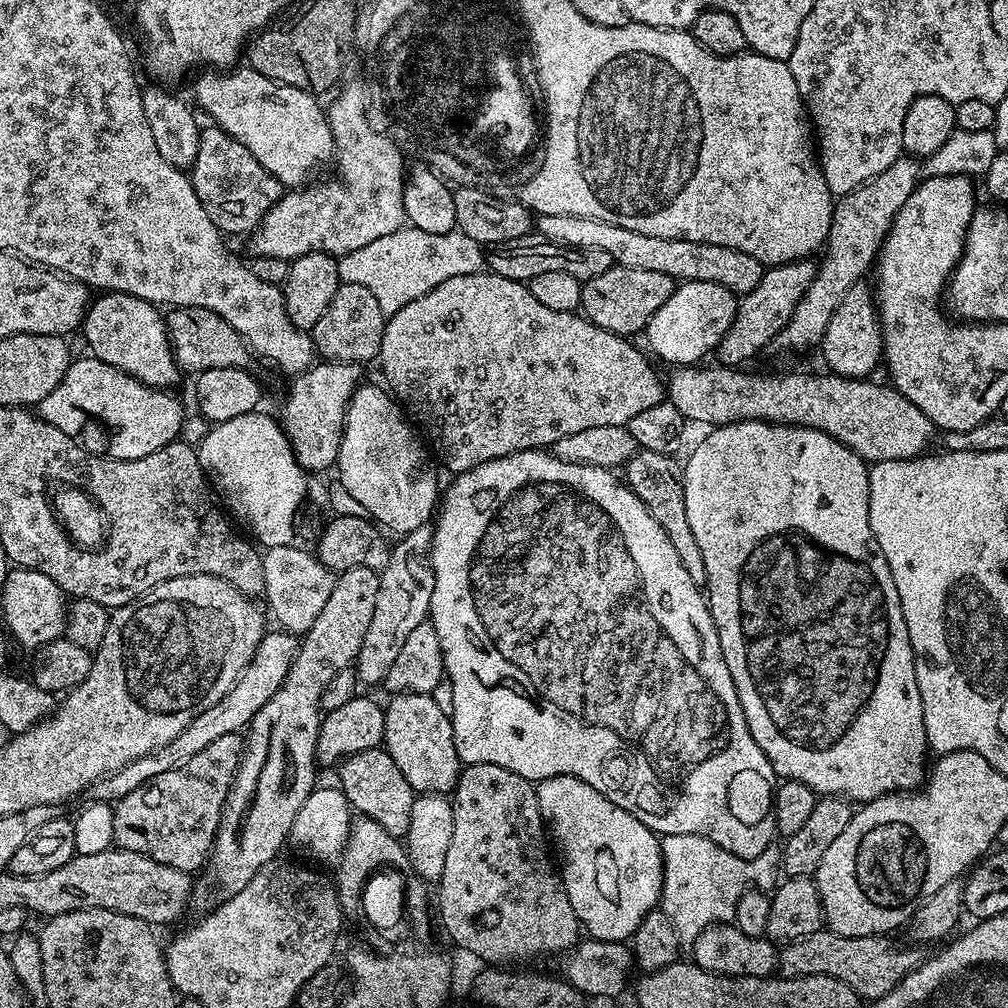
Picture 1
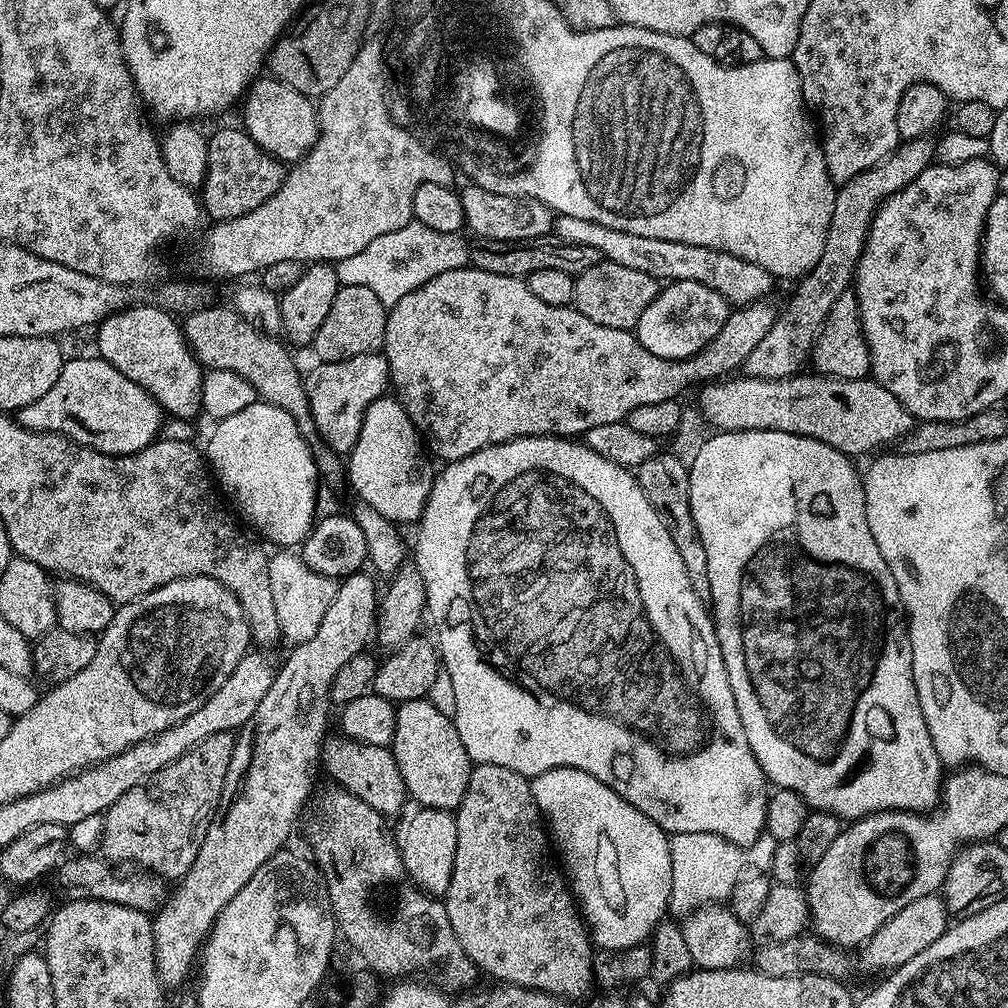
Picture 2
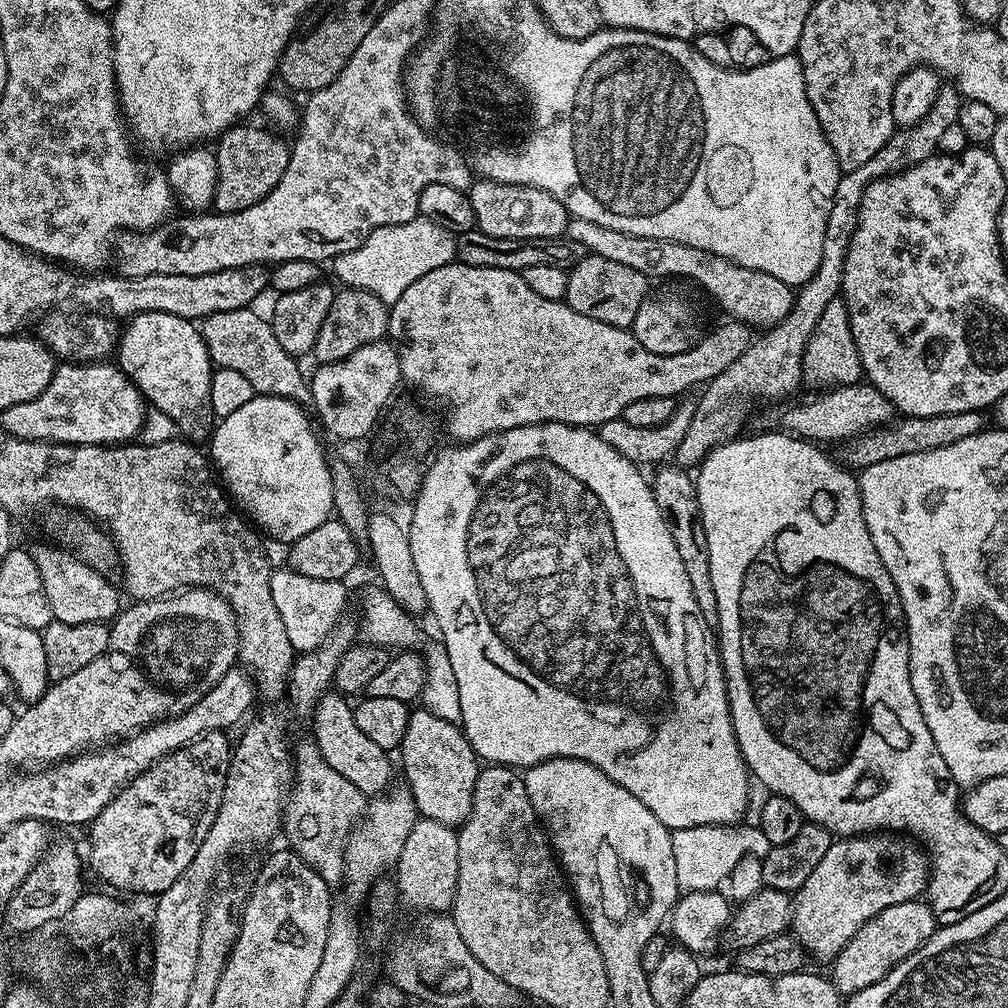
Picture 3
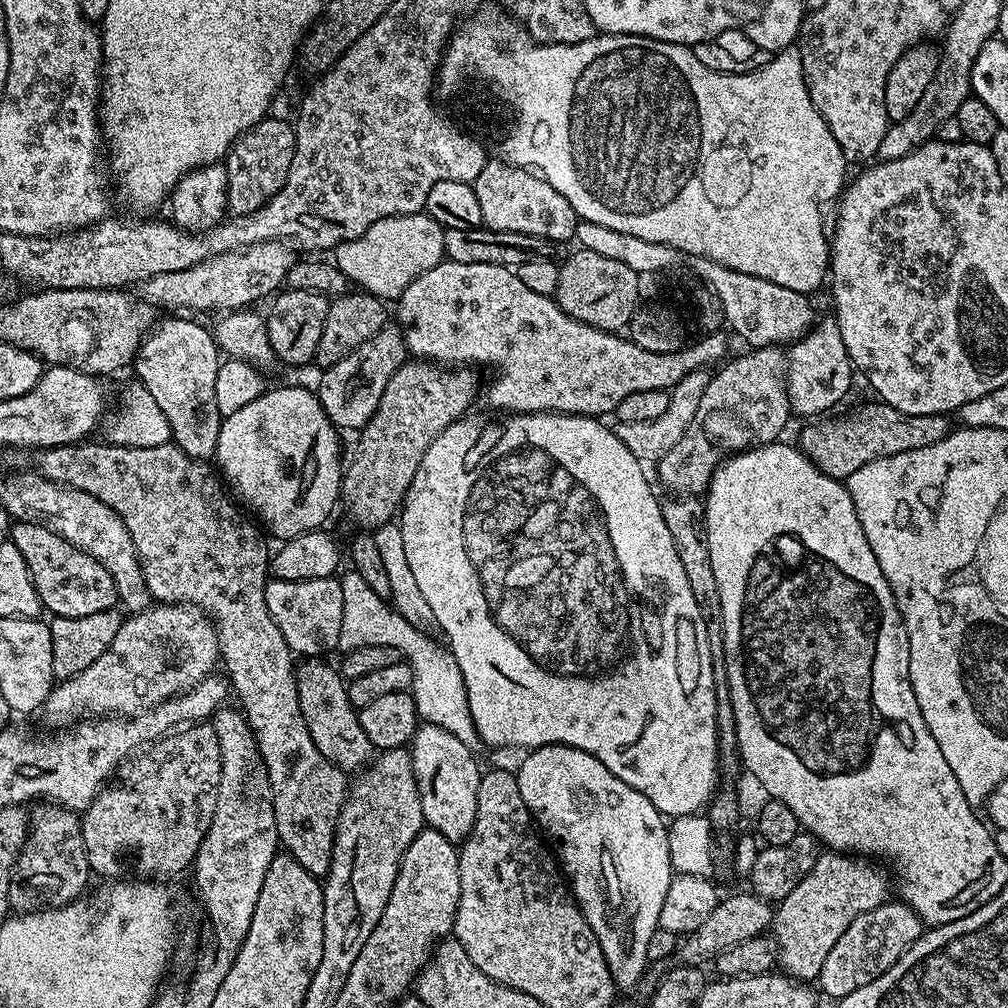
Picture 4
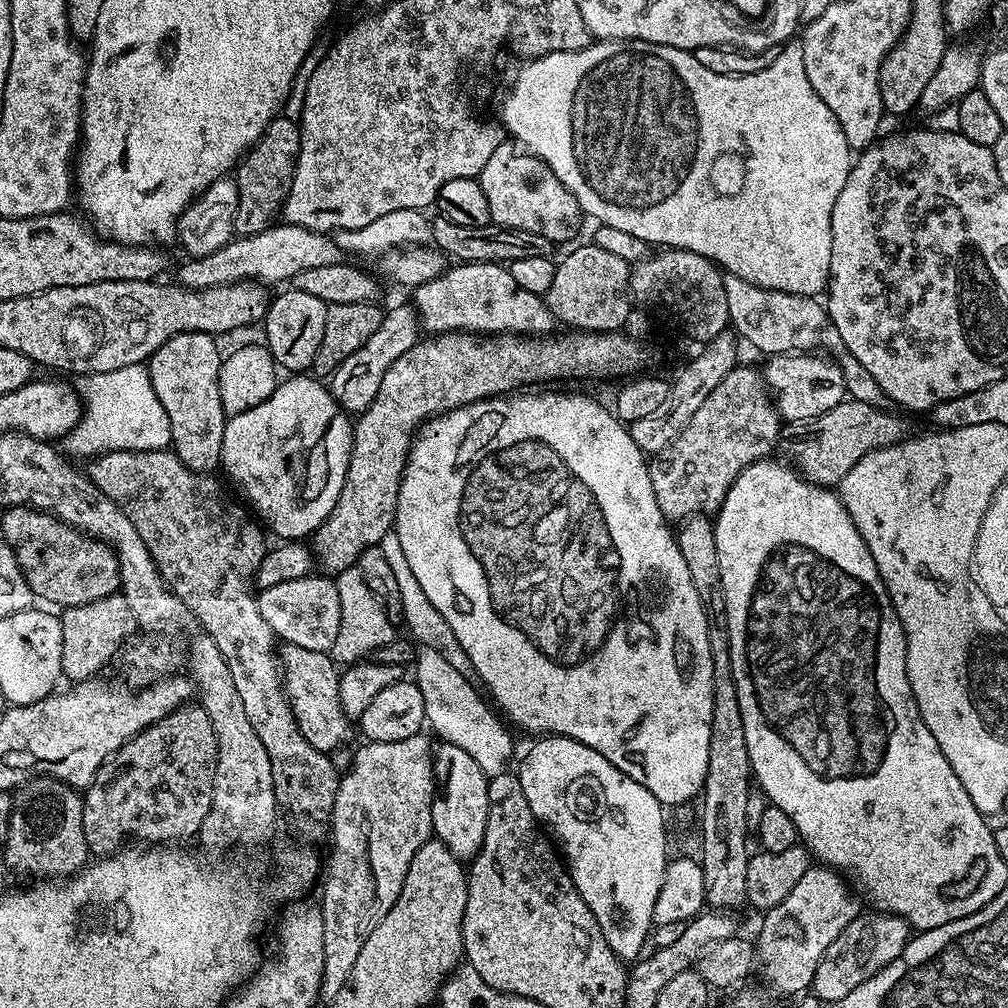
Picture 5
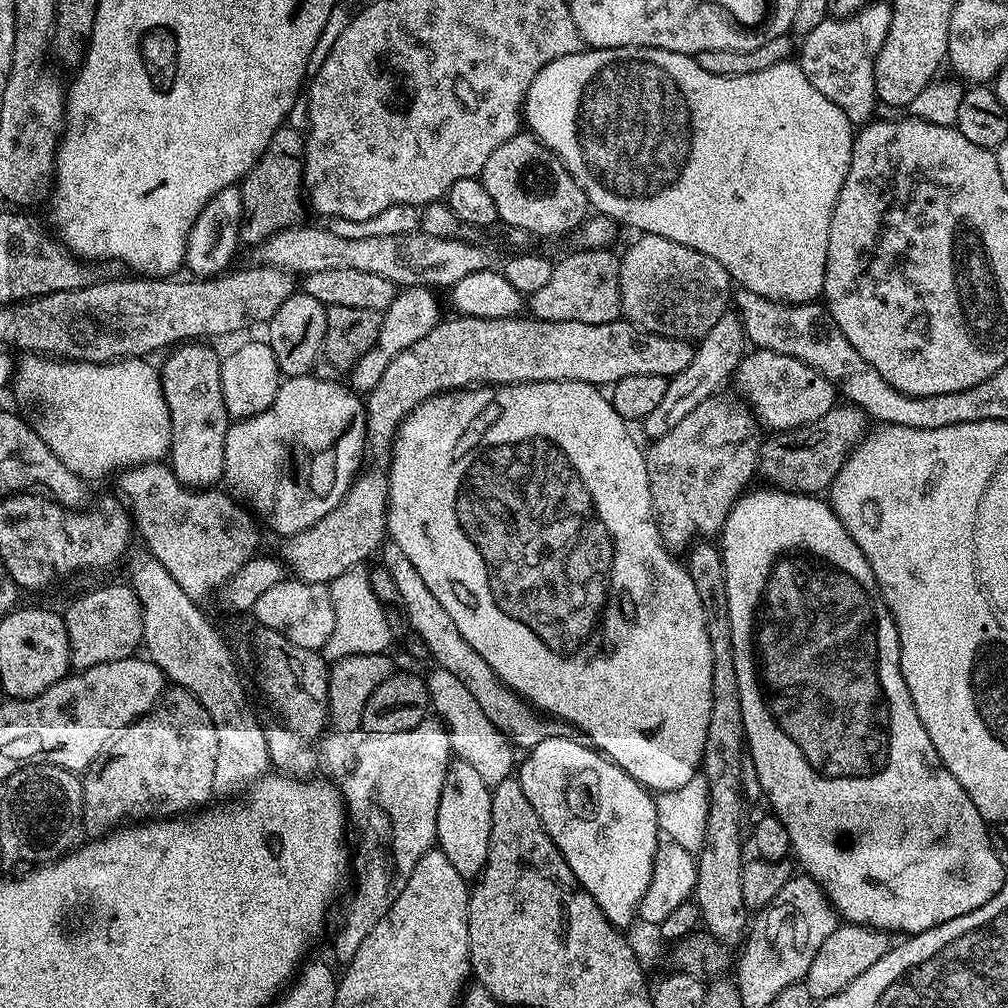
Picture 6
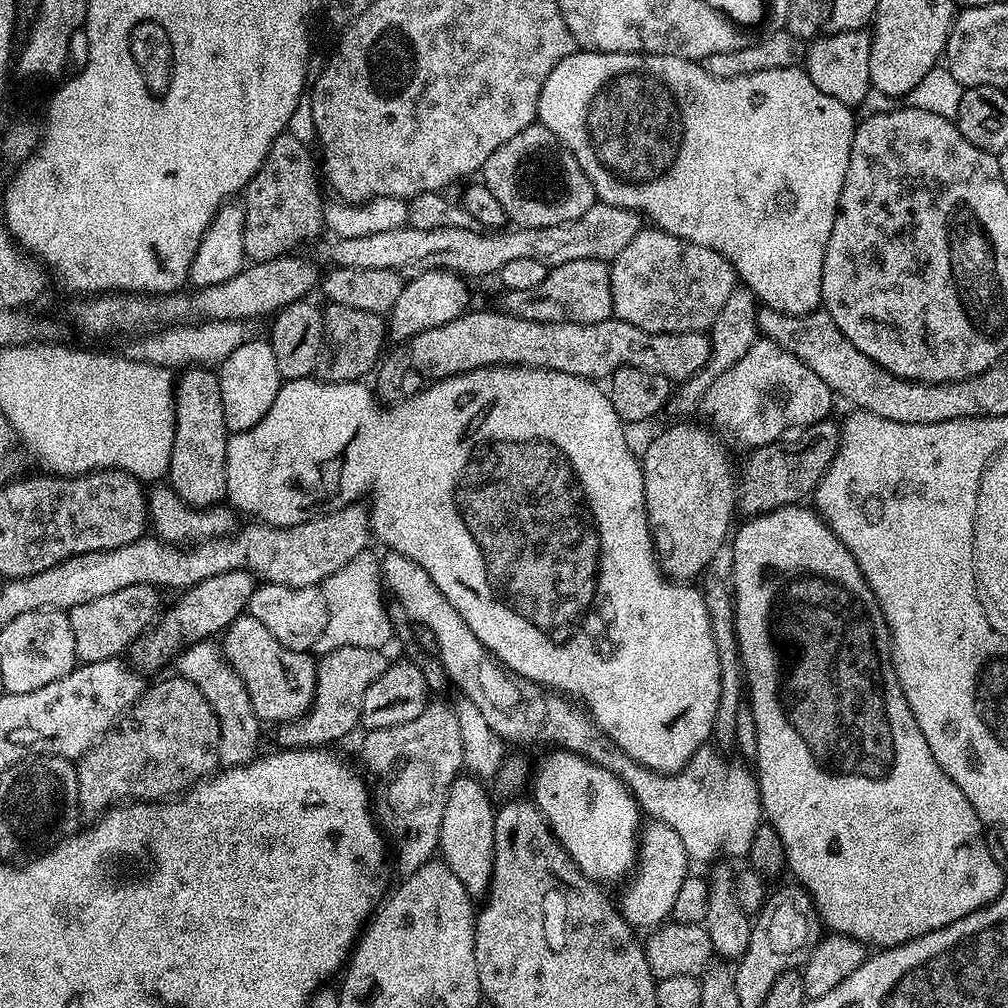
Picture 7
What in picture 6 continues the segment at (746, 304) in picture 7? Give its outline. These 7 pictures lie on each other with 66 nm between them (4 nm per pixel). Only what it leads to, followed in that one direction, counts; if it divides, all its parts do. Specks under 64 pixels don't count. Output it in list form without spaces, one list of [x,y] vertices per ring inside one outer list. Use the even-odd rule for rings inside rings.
[[[726,311],[722,314],[722,318],[718,318],[718,322],[714,322],[710,334],[706,334],[695,345],[690,366],[686,366],[682,374],[669,379],[666,394],[659,400],[658,407],[650,414],[646,414],[642,428],[648,435],[647,439],[653,441],[662,438],[662,434],[670,434],[670,430],[674,430],[674,426],[678,426],[678,422],[682,422],[682,418],[686,418],[686,414],[694,410],[694,406],[702,406],[706,398],[717,395],[723,389],[720,387],[735,377],[736,370],[745,355],[746,337],[740,317],[735,311]]]

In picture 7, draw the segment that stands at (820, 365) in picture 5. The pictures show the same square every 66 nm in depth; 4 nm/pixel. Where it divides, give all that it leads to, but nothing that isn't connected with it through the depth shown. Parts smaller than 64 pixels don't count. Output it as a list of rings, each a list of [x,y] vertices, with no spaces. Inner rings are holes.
[[[757,338],[754,346],[706,390],[698,412],[725,441],[745,444],[745,449],[751,450],[829,419],[832,400],[833,392],[810,366],[772,340]]]

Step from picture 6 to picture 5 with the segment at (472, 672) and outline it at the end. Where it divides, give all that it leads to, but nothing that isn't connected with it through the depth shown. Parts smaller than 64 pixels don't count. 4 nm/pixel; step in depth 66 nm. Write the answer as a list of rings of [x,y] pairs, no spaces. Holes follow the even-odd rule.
[[[395,531],[388,532],[386,538],[382,538],[382,542],[378,545],[378,552],[384,555],[384,564],[392,571],[396,592],[400,595],[400,612],[404,615],[405,626],[408,627],[407,635],[417,645],[438,651],[456,670],[465,674],[471,673],[473,669],[468,652],[462,650],[462,646],[458,646],[458,638],[454,638],[454,630],[450,630],[450,622],[446,622],[446,618],[442,618],[438,610],[434,610],[434,602],[430,602],[430,598],[426,598],[426,593],[422,591],[422,586],[418,586],[418,578],[414,578],[414,570],[410,570],[410,562],[406,562],[402,542],[398,542]]]

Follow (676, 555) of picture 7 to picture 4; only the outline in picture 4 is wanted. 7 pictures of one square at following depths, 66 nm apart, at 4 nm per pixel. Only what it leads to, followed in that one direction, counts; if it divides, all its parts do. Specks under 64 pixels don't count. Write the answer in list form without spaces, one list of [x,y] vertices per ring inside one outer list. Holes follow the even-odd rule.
[[[773,346],[744,351],[748,352],[742,353],[741,356],[733,355],[727,363],[712,372],[710,382],[706,386],[706,394],[702,394],[702,403],[694,413],[694,422],[690,422],[686,434],[682,434],[682,439],[658,461],[660,480],[669,488],[669,493],[681,496],[703,493],[717,468],[724,463],[726,454],[747,452],[750,448],[759,448],[761,444],[775,444],[783,437],[780,435],[788,424],[788,416],[793,415],[788,401],[788,381],[785,379],[788,374],[785,349]]]

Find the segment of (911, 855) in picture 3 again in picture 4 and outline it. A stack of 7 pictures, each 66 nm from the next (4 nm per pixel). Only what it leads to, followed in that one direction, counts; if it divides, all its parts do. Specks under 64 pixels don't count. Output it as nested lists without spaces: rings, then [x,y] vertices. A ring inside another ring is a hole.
[[[821,851],[818,862],[814,862],[814,870],[810,870],[810,874],[806,874],[806,878],[802,878],[774,908],[770,935],[776,942],[779,967],[787,975],[801,982],[815,981],[822,970],[822,962],[826,962],[826,954],[830,954],[834,942],[842,938],[846,926],[850,926],[858,914],[889,903],[889,873],[879,867],[883,868],[868,858]]]

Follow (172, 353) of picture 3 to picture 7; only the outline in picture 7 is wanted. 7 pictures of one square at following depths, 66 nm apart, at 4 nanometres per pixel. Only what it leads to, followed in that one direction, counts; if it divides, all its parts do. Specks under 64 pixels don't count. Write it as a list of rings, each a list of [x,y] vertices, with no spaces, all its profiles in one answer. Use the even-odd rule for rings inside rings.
[[[193,366],[179,373],[176,386],[176,429],[167,483],[191,508],[211,508],[226,496],[226,446],[230,435],[222,414],[220,377],[211,367]]]

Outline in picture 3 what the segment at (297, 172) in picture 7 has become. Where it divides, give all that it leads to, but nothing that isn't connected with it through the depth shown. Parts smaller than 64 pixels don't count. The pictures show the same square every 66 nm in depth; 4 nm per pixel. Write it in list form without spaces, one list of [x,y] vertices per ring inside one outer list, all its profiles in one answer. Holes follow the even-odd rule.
[[[252,122],[229,126],[215,141],[214,151],[218,162],[218,182],[212,199],[215,211],[237,212],[246,210],[246,206],[254,206],[254,202],[262,202],[262,198],[266,198],[266,194],[278,186],[282,174],[286,174],[289,141],[279,140],[276,137],[279,135],[267,127],[255,128],[248,123]]]

